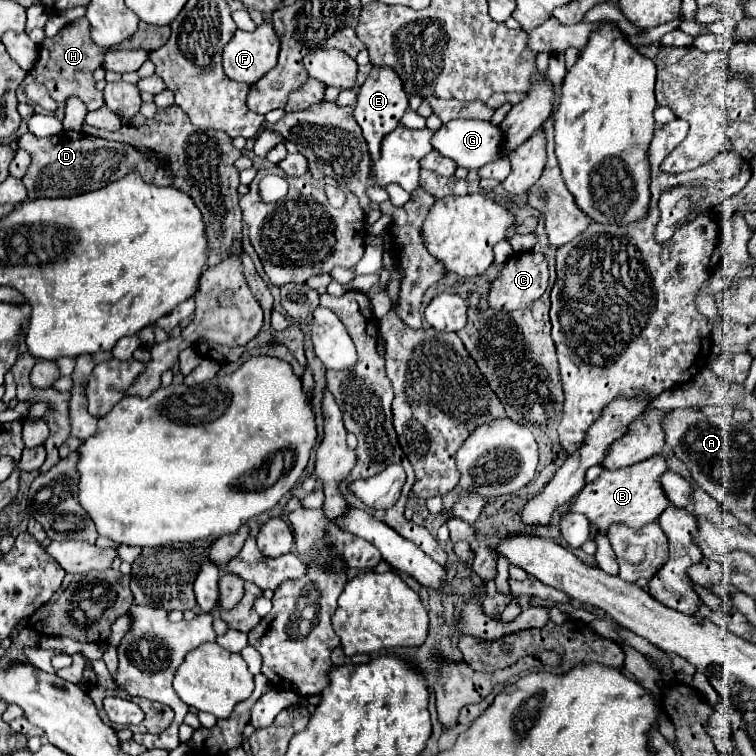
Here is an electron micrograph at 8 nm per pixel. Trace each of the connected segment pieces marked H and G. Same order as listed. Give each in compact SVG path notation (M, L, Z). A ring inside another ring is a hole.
M82 16L78 20L74 20L70 26L62 28L54 38L46 38L44 44L40 46L40 56L36 66L26 74L22 86L18 88L18 100L20 102L28 102L34 104L28 96L26 96L26 86L32 82L44 84L48 94L56 100L58 110L54 112L58 118L62 118L62 110L64 110L64 100L68 96L78 96L86 102L88 110L96 110L100 106L104 106L104 94L96 90L96 82L94 82L94 70L102 66L102 56L108 52L108 48L98 48L98 44L94 44L94 40L90 40L90 24L88 20Z
M450 120L448 124L442 124L436 134L432 136L432 146L452 158L458 166L464 166L468 170L478 170L484 164L496 162L502 158L504 152L504 132L498 124L492 124L490 120Z

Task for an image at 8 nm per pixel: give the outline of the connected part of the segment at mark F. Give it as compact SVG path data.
M270 24L258 26L254 32L236 30L224 48L224 72L236 82L256 84L276 66L280 40Z

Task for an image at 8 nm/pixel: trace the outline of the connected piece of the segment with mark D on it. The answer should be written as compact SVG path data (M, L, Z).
M62 132L48 138L38 138L34 134L22 134L18 138L18 148L26 150L32 156L32 164L22 178L24 186L28 188L28 198L68 198L78 196L84 192L92 192L98 188L104 188L110 182L116 182L130 174L132 170L138 170L146 182L152 182L156 174L156 166L142 156L140 150L136 150L130 144L86 136L78 132Z

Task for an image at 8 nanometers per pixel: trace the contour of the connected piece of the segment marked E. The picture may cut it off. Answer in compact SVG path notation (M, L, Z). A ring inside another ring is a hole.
M372 68L366 82L358 90L358 100L356 100L356 108L354 108L356 122L360 124L362 134L368 142L372 160L378 160L378 148L382 144L382 136L390 134L400 124L400 118L404 116L406 108L408 108L408 96L406 96L406 92L402 88L402 80L396 76L396 72L390 68Z

